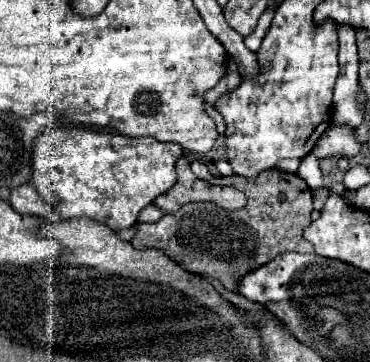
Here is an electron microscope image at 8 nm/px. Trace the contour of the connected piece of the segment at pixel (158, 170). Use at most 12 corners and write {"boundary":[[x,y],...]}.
{"boundary":[[57,126],[33,184],[111,230],[175,182],[179,144]]}

